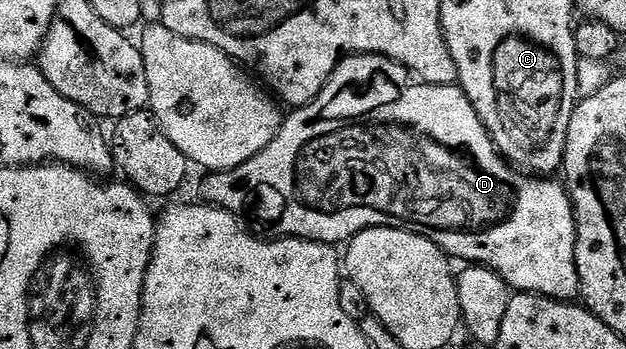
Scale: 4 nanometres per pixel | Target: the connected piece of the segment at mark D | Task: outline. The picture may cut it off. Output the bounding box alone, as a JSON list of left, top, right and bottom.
[200,54,580,302]

